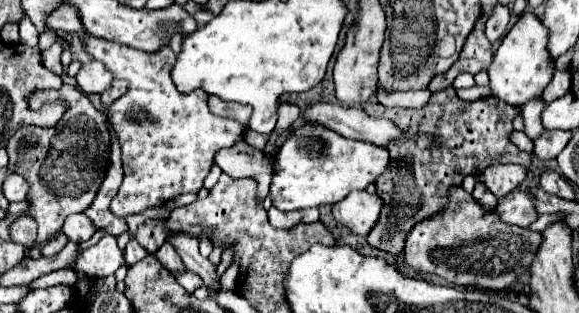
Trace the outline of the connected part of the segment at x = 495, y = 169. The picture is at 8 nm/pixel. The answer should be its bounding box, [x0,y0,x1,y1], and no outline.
[479,164,525,198]

